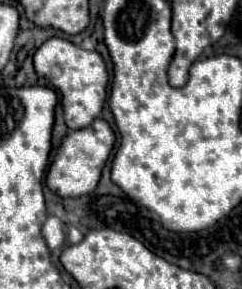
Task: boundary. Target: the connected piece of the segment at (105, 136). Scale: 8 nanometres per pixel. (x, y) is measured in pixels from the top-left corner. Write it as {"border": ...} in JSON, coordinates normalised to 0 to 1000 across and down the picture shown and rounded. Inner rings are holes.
{"border":[[[401,408],[360,443],[285,457],[227,533],[219,567],[202,574],[202,595],[194,595],[202,657],[252,685],[326,685],[326,678],[384,664],[417,623],[417,595],[434,581],[434,561],[467,505],[475,505],[475,464],[459,436],[417,408]]]}

